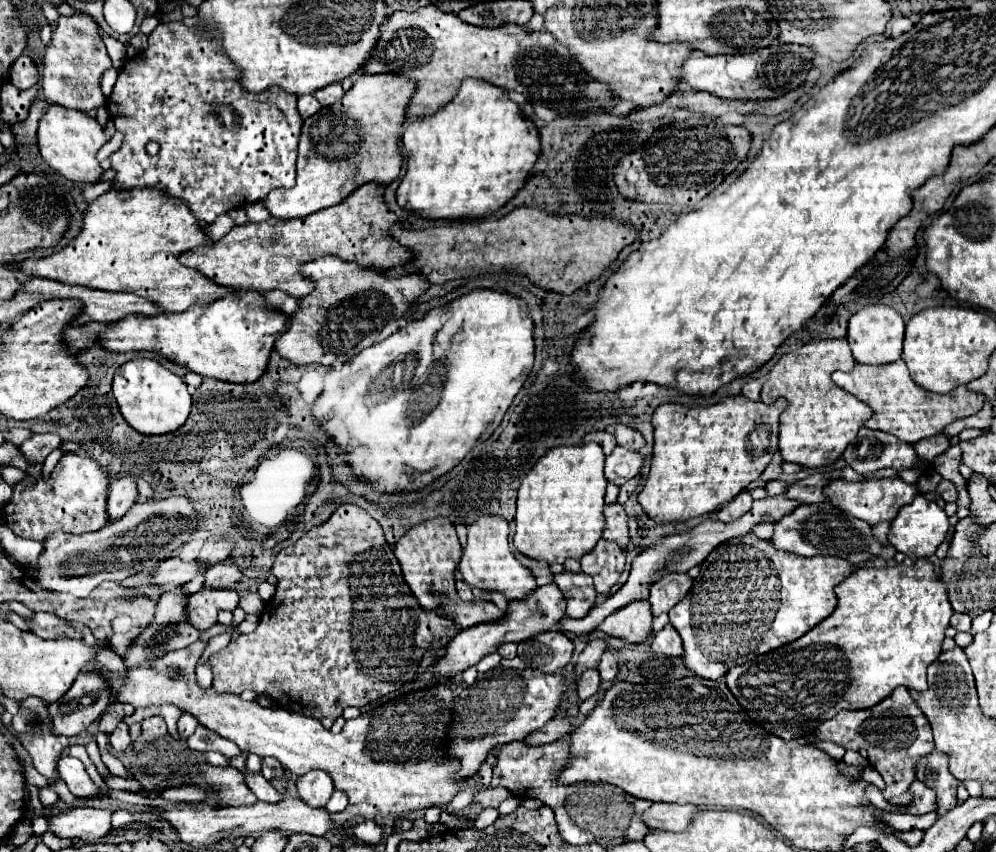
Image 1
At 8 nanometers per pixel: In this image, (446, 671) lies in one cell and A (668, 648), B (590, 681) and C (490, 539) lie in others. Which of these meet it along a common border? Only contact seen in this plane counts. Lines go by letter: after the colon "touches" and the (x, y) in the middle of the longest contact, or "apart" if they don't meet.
A: apart
B: apart
C: touches (526, 598)

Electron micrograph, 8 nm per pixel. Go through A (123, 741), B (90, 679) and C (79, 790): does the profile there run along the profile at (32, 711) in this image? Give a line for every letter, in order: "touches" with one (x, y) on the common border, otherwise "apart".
A: apart
B: touches (52, 724)
C: touches (56, 763)

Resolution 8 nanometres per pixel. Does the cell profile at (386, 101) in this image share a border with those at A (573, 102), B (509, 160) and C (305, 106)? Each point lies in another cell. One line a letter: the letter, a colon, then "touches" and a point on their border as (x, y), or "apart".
A: touches (398, 75)
B: touches (400, 138)
C: touches (313, 114)

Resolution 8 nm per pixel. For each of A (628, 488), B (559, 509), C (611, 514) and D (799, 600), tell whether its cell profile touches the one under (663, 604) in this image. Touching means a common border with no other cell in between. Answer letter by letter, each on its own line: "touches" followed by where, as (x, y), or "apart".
A: apart
B: apart
C: apart
D: touches (683, 597)

